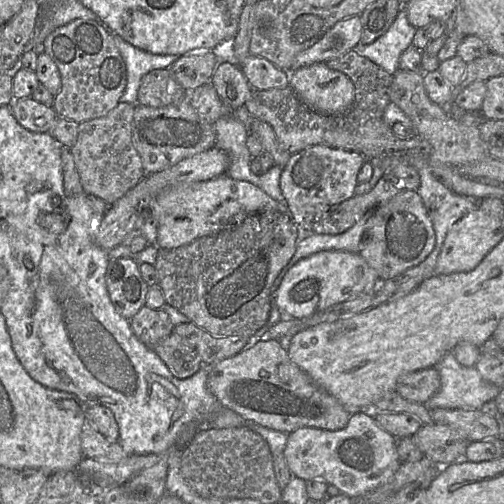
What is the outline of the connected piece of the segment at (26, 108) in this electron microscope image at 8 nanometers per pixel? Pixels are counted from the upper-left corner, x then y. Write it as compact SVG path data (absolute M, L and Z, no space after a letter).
M31 97L13 100L10 110L23 128L35 133L51 133L59 118L52 106L45 106Z

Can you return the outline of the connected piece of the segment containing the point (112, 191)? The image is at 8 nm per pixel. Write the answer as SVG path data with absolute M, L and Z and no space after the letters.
M119 103L103 117L78 124L74 145L69 148L85 194L113 205L125 196L147 174L132 142L135 105Z

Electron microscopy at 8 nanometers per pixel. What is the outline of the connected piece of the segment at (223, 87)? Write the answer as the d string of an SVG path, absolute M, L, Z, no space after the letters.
M218 63L211 84L228 109L244 106L252 88L240 66L234 63Z

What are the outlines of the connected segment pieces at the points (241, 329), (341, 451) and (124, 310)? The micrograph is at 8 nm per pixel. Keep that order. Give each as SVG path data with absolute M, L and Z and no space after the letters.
M264 211L248 215L238 224L213 235L201 237L183 246L173 249L159 249L155 268L158 275L158 286L163 292L166 303L179 310L198 327L216 337L243 337L259 340L255 333L263 327L270 312L270 290L280 271L289 263L295 254L298 241L301 239L301 230L287 211Z
M357 412L350 416L347 425L330 431L312 427L302 427L288 434L283 451L286 464L293 476L303 480L322 480L335 486L351 499L384 485L392 479L401 465L397 452L397 439L382 429L367 412Z
M110 259L105 280L111 302L124 318L131 319L146 304L149 286L142 278L139 263L135 259Z

